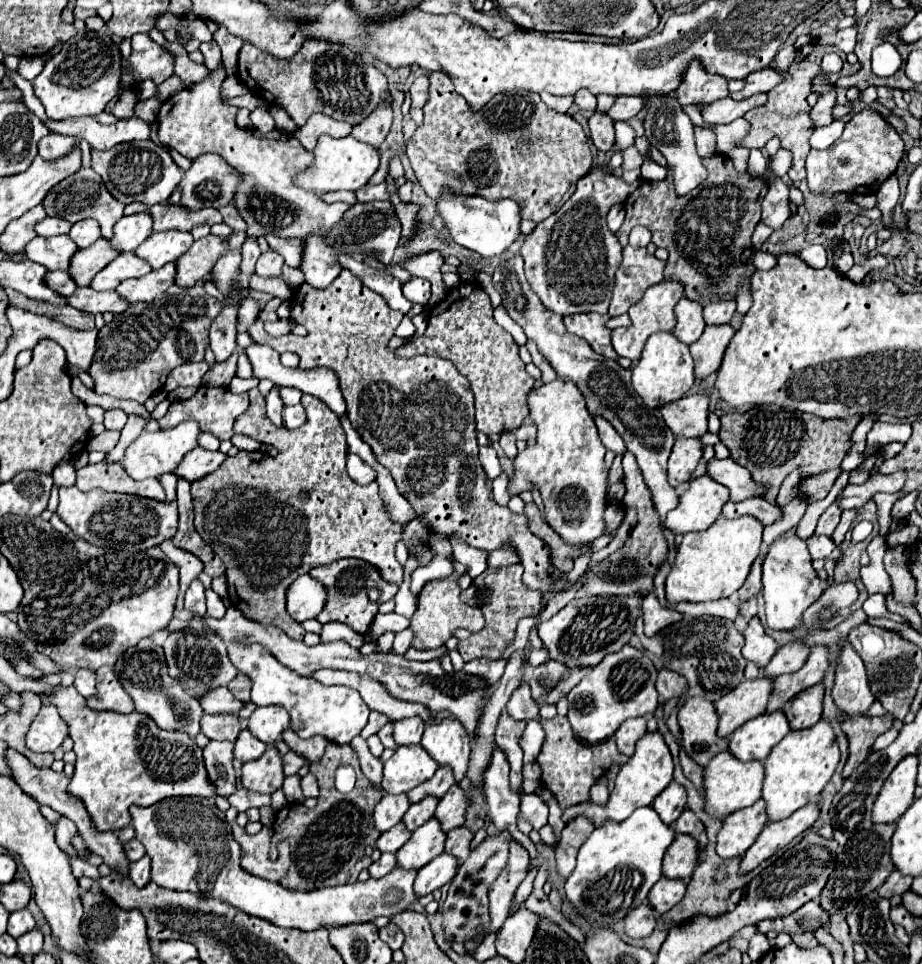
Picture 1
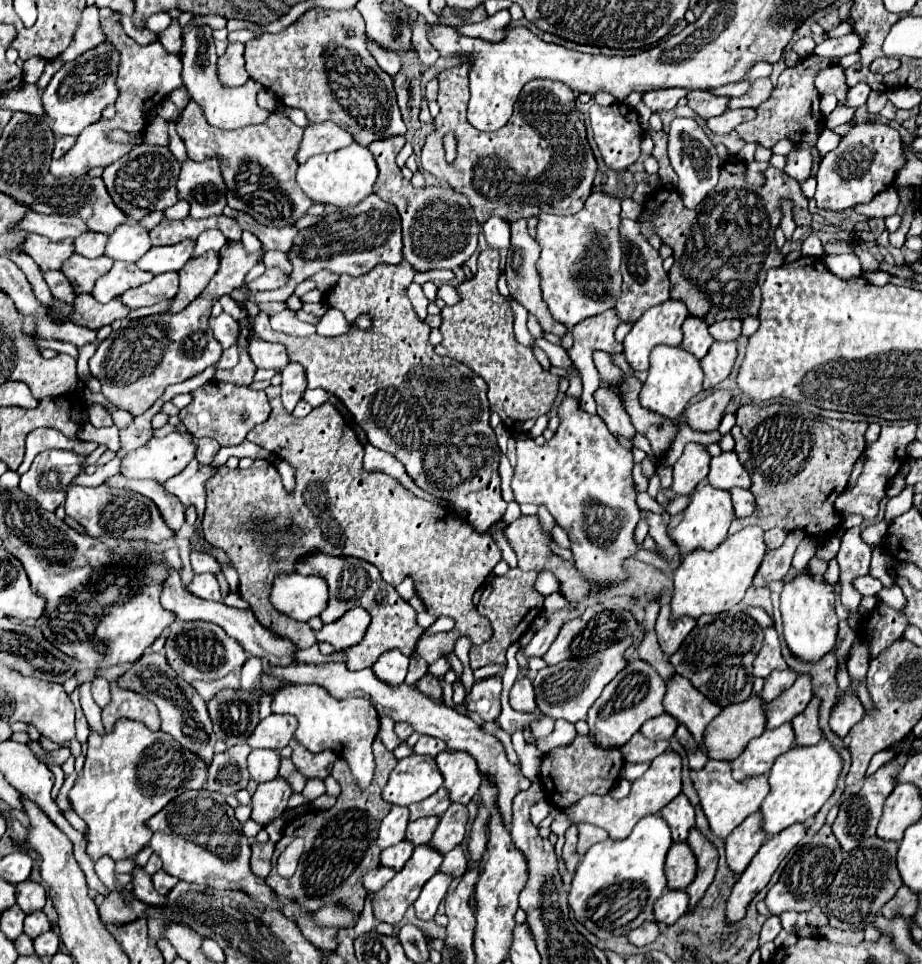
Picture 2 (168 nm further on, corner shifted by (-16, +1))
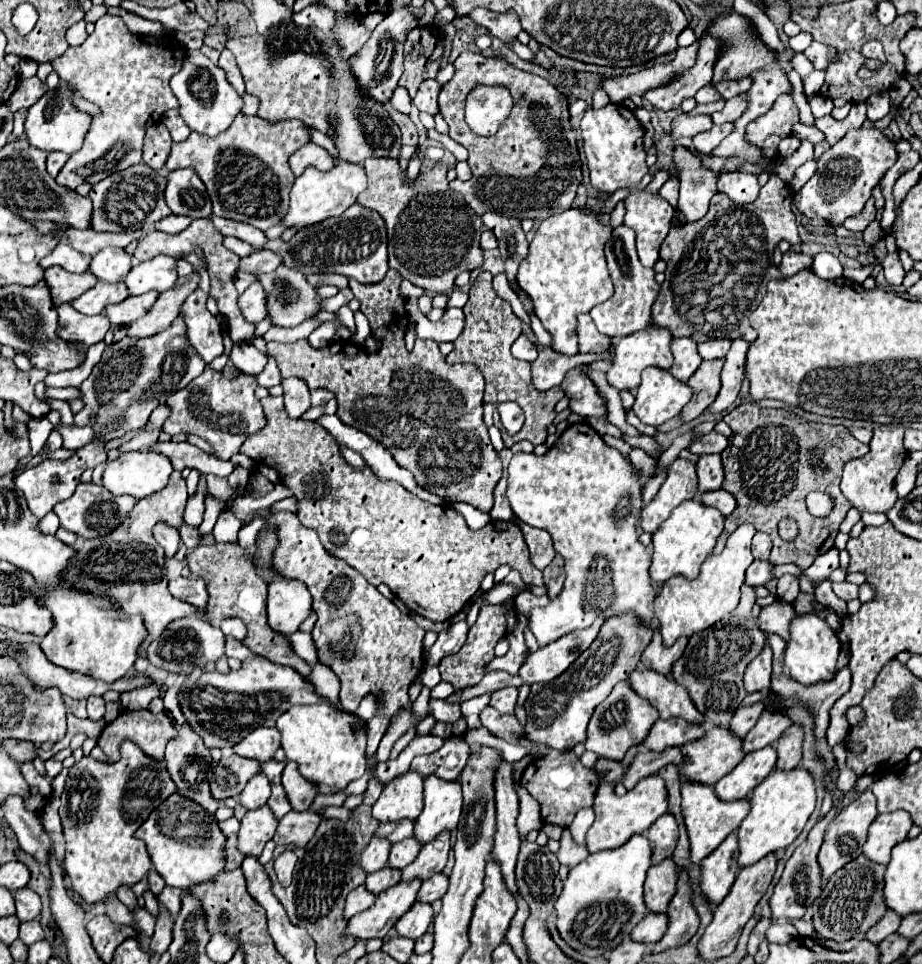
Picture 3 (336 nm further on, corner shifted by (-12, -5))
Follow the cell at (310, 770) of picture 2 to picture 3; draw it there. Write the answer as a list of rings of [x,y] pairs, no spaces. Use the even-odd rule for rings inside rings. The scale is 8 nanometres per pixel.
[[[286,762],[284,774],[282,774],[282,784],[284,784],[286,796],[288,796],[294,810],[306,810],[312,804],[312,800],[316,798],[316,794],[318,794],[316,784],[306,780],[298,772],[296,762]]]

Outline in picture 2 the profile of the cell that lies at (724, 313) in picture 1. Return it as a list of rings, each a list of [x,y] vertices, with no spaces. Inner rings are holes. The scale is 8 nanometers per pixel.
[[[722,320],[722,322],[716,322],[710,326],[710,336],[718,342],[738,340],[740,328],[742,328],[742,322],[738,322],[738,320]]]

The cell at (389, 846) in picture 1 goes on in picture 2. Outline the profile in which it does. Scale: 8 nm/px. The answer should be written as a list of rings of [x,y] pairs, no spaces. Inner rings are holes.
[[[402,840],[400,844],[382,850],[382,854],[380,854],[380,866],[386,866],[386,868],[392,868],[392,870],[398,872],[398,870],[402,870],[402,866],[412,856],[412,850],[414,850],[414,846],[410,842],[406,842],[406,840]]]

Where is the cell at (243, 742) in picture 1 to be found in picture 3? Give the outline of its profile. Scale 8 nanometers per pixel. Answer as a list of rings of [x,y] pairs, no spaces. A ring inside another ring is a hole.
[[[258,772],[248,780],[244,792],[240,794],[240,804],[246,810],[254,810],[254,808],[266,804],[268,798],[270,798],[270,782],[264,772]]]

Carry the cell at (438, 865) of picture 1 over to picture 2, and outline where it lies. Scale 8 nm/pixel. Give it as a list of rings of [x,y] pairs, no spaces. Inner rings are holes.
[[[442,872],[434,874],[430,878],[430,882],[422,888],[418,900],[414,902],[416,918],[420,918],[420,920],[432,920],[434,914],[436,914],[436,910],[438,910],[438,904],[446,896],[450,884],[452,884],[452,878],[448,874],[442,874]]]

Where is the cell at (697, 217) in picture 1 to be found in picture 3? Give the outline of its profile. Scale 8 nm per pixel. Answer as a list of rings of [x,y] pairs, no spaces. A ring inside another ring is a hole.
[[[772,174],[762,186],[758,200],[736,204],[724,192],[718,192],[710,200],[704,218],[682,226],[670,226],[660,248],[660,258],[666,262],[666,280],[652,306],[652,322],[670,328],[674,338],[690,336],[696,342],[712,338],[744,338],[754,342],[756,330],[750,326],[748,316],[764,298],[768,280],[782,276],[772,262],[772,250],[780,240],[788,240],[791,246],[802,244],[792,206],[780,204],[780,208],[784,206],[784,212],[778,212],[770,204],[768,208],[762,208],[762,202],[792,198],[792,188]],[[786,208],[790,210],[786,212]],[[738,246],[742,246],[744,252],[736,252]],[[710,296],[716,302],[712,302]]]

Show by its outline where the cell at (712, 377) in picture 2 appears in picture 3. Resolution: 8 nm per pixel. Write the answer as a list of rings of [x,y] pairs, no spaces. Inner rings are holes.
[[[704,360],[700,368],[690,376],[688,384],[694,390],[692,400],[682,410],[682,420],[690,422],[696,416],[700,416],[716,398],[720,390],[720,372],[722,372],[724,360]]]

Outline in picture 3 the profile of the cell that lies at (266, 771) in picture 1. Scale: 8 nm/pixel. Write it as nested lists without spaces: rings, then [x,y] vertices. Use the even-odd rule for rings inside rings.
[[[268,804],[250,810],[242,818],[242,826],[238,832],[238,848],[244,854],[260,856],[264,844],[274,836],[278,820]]]

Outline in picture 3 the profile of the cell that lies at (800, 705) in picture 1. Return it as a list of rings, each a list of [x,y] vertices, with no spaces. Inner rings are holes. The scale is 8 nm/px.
[[[792,724],[778,740],[776,740],[776,752],[778,752],[778,762],[776,768],[796,768],[802,760],[802,740],[804,740],[804,728],[802,724]]]

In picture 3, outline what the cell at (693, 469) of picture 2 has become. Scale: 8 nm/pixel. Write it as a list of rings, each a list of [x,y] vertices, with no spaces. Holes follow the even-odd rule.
[[[676,458],[668,468],[668,476],[660,486],[656,498],[642,510],[640,526],[644,532],[656,532],[656,528],[672,514],[676,506],[698,494],[696,466],[690,460]]]

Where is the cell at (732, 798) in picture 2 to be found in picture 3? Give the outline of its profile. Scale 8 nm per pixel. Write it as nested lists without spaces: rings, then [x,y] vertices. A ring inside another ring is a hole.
[[[684,780],[682,782],[682,814],[684,814],[684,822],[688,828],[688,836],[690,836],[692,860],[700,862],[712,850],[716,850],[724,842],[724,838],[742,824],[742,820],[744,820],[744,816],[748,816],[748,812],[750,812],[748,798],[732,800],[732,802],[720,800],[712,786]]]

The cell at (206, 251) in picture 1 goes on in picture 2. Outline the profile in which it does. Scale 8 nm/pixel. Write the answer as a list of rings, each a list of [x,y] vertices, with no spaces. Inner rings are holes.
[[[206,252],[198,258],[188,260],[186,266],[178,272],[178,280],[180,280],[178,294],[172,298],[170,306],[164,312],[176,314],[184,310],[208,286],[208,282],[216,274],[218,264],[220,264],[220,258],[216,252]]]

